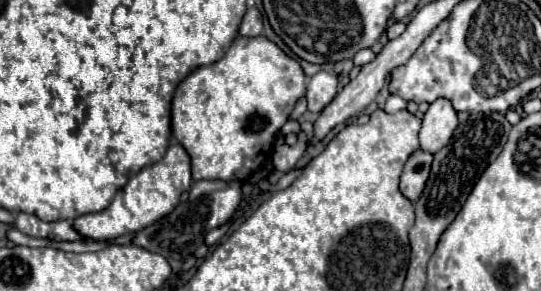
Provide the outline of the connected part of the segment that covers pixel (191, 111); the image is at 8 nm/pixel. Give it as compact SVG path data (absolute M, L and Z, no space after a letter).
M237 37L233 41L233 45L229 47L229 51L223 55L223 59L215 61L213 65L207 65L207 67L199 67L197 71L193 71L187 79L183 79L179 83L179 87L175 89L175 95L173 95L173 105L171 105L171 131L173 131L173 137L177 143L181 143L185 147L185 151L189 153L191 157L191 173L193 173L193 181L201 181L201 179L219 179L219 181L245 181L249 179L255 171L261 169L261 165L271 157L273 153L273 143L275 143L275 137L277 133L281 131L281 127L285 125L285 121L289 119L297 99L305 93L305 75L303 75L303 69L301 65L287 57L275 43L271 43L267 37Z

